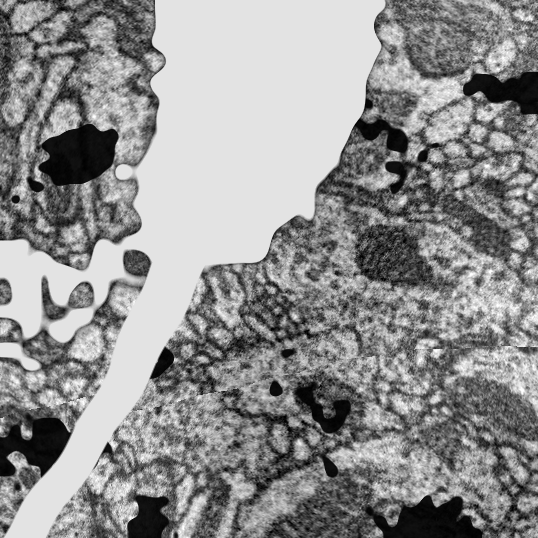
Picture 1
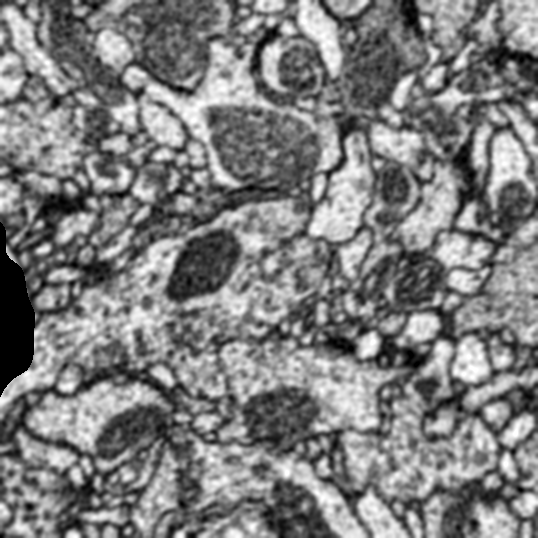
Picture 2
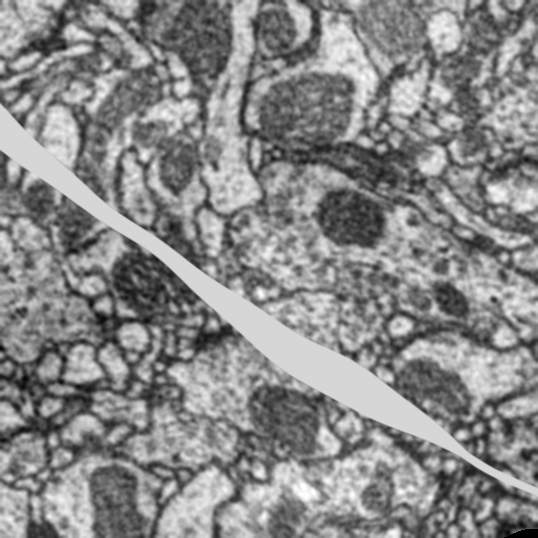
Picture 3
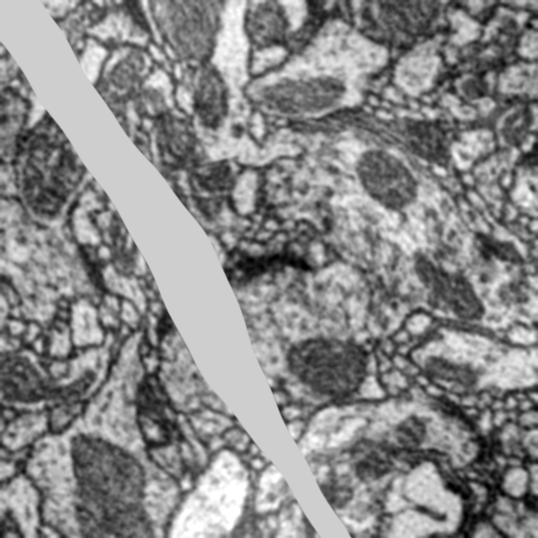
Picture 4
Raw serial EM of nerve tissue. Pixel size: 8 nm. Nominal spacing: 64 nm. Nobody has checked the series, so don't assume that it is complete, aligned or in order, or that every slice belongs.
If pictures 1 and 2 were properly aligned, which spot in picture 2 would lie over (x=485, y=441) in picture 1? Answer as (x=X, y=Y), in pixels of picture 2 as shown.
(x=146, y=460)

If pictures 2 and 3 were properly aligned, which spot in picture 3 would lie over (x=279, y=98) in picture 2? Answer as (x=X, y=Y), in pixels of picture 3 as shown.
(x=294, y=61)

